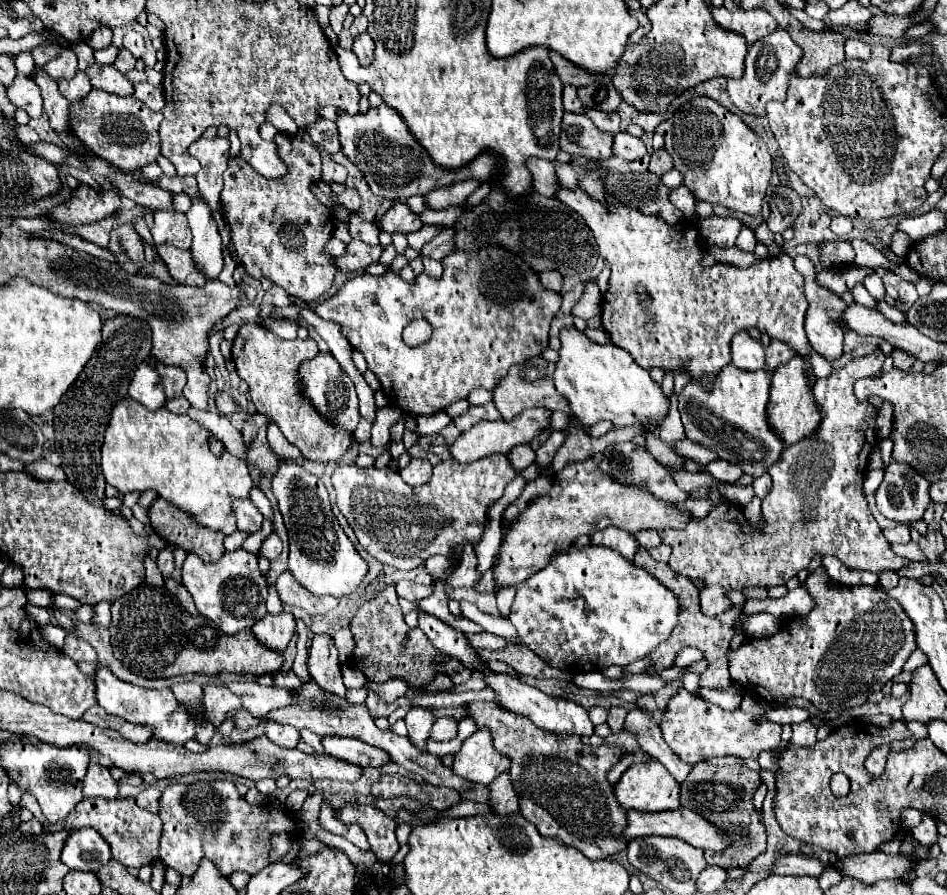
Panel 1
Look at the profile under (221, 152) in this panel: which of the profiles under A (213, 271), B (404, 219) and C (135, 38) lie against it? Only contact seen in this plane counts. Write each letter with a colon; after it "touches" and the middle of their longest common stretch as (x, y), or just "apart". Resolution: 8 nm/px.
A: touches (208, 205)
B: apart
C: apart

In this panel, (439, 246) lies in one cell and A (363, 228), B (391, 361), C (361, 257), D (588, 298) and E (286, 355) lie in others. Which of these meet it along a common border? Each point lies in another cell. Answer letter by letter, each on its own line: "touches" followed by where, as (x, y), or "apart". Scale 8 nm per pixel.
A: apart
B: touches (447, 255)
C: apart
D: apart
E: apart

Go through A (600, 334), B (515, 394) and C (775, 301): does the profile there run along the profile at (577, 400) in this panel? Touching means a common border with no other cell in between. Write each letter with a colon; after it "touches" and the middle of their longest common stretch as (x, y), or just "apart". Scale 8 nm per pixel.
A: touches (594, 341)
B: touches (565, 398)
C: touches (630, 355)

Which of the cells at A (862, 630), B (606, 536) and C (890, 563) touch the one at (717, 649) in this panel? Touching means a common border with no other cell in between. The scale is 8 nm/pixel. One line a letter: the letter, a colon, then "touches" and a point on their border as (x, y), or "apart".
A: touches (727, 664)
B: touches (635, 555)
C: touches (701, 609)

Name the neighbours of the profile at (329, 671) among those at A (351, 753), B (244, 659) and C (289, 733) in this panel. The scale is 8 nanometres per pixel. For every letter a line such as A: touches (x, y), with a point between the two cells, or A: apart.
A: apart
B: apart
C: apart

